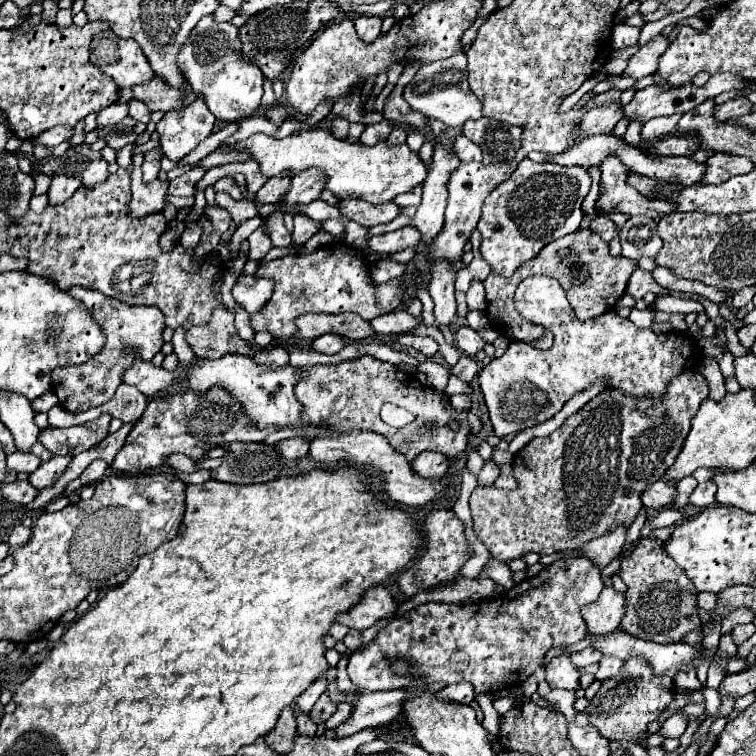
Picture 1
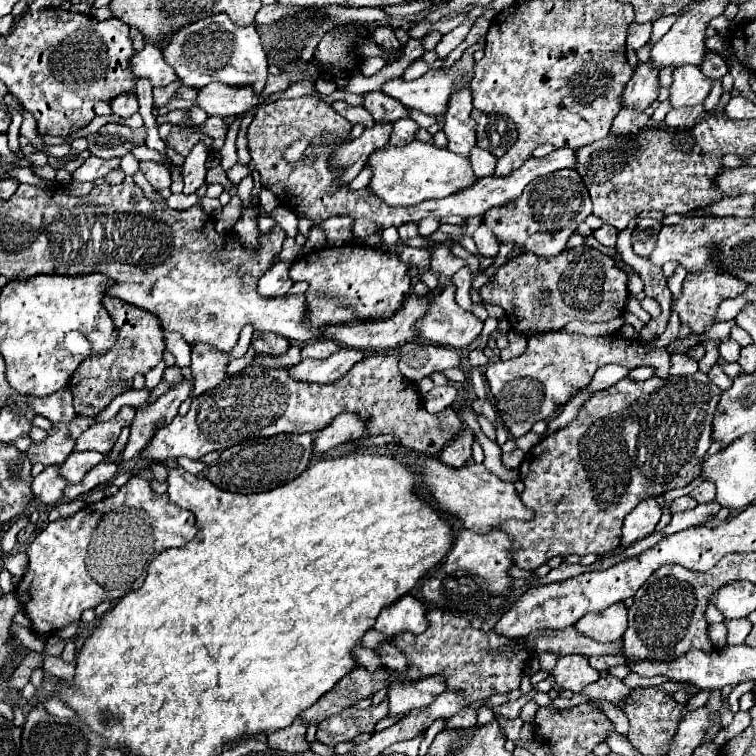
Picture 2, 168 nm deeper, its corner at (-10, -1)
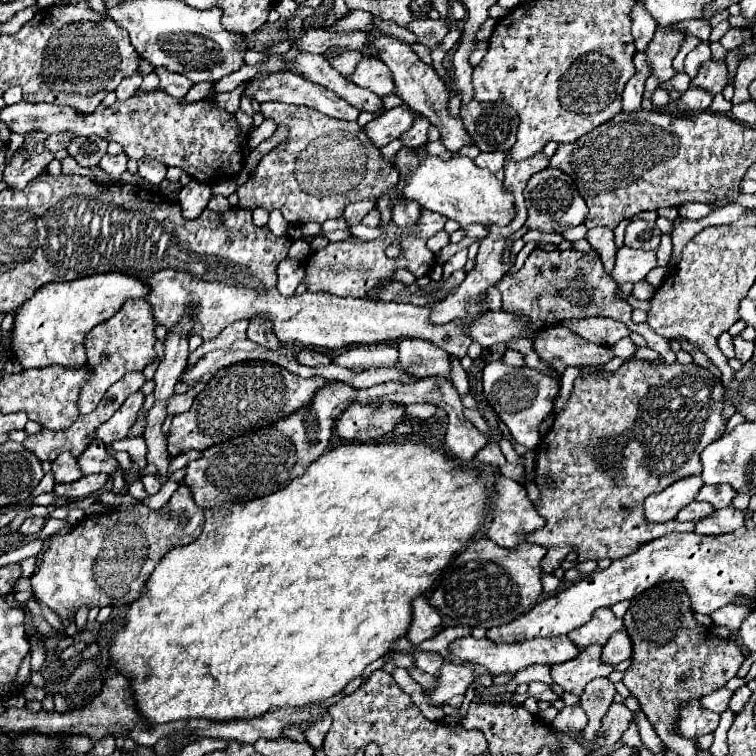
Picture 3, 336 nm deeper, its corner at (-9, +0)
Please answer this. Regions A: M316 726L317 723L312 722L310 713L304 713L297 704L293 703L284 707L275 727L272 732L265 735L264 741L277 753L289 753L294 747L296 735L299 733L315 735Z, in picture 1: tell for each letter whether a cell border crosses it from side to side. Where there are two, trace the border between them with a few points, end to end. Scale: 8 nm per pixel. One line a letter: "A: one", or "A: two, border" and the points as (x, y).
A: two, border (291, 706), (296, 721), (296, 729), (299, 732)

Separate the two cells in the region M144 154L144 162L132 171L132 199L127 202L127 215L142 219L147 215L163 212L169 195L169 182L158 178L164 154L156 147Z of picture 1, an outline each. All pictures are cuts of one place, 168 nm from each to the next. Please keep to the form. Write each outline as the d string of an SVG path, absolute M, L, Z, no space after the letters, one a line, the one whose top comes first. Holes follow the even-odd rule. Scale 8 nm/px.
M156 147L151 151L146 151L144 154L144 162L142 163L142 174L145 183L151 183L156 181L158 174L160 173L160 163L164 154L161 147Z
M133 167L132 199L127 202L127 215L142 219L147 215L163 212L166 207L166 197L169 195L169 182L156 179L151 183L143 180L142 168Z

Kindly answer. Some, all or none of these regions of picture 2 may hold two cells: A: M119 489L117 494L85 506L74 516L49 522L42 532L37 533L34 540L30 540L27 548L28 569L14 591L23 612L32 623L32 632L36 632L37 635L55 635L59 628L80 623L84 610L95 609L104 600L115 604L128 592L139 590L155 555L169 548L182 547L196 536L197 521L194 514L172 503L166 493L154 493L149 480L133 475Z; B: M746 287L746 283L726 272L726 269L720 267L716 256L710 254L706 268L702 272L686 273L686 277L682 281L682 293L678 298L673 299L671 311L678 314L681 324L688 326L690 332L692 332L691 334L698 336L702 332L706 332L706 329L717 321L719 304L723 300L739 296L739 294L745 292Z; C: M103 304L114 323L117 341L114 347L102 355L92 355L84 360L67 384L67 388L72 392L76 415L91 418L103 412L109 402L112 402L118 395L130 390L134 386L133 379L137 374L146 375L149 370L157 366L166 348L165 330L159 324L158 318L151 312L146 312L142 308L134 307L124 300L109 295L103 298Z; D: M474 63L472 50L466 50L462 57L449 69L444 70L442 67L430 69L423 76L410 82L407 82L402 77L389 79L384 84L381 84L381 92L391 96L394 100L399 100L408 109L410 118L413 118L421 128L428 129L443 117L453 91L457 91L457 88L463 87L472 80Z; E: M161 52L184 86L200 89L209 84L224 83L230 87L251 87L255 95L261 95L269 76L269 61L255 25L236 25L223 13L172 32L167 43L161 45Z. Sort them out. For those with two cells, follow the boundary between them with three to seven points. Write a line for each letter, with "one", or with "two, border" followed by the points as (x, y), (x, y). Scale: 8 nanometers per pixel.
A: one
B: one
C: one
D: two, border (408, 109), (410, 107), (419, 109), (438, 119)
E: one

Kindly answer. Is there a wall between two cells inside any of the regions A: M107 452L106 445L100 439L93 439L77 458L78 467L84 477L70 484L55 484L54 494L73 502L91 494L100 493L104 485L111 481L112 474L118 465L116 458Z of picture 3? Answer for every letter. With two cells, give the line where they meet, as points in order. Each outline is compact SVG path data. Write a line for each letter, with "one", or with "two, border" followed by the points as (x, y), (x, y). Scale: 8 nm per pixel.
A: two, border (111, 474), (96, 472), (84, 476)

